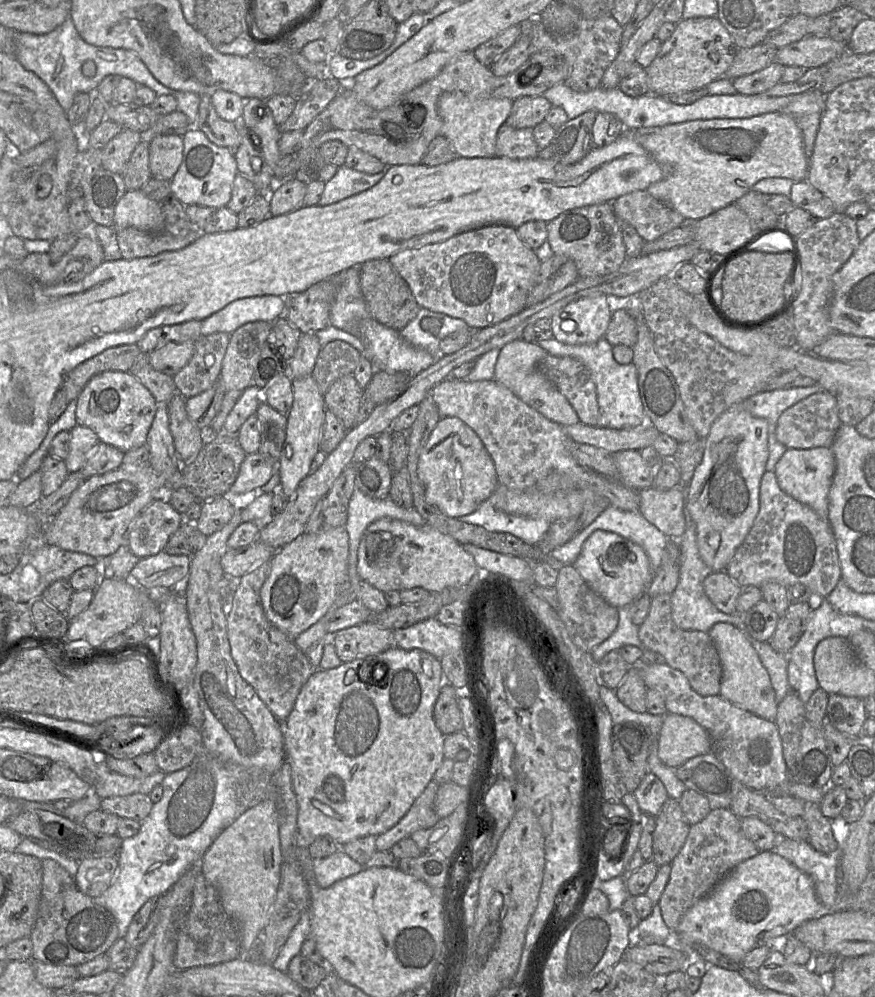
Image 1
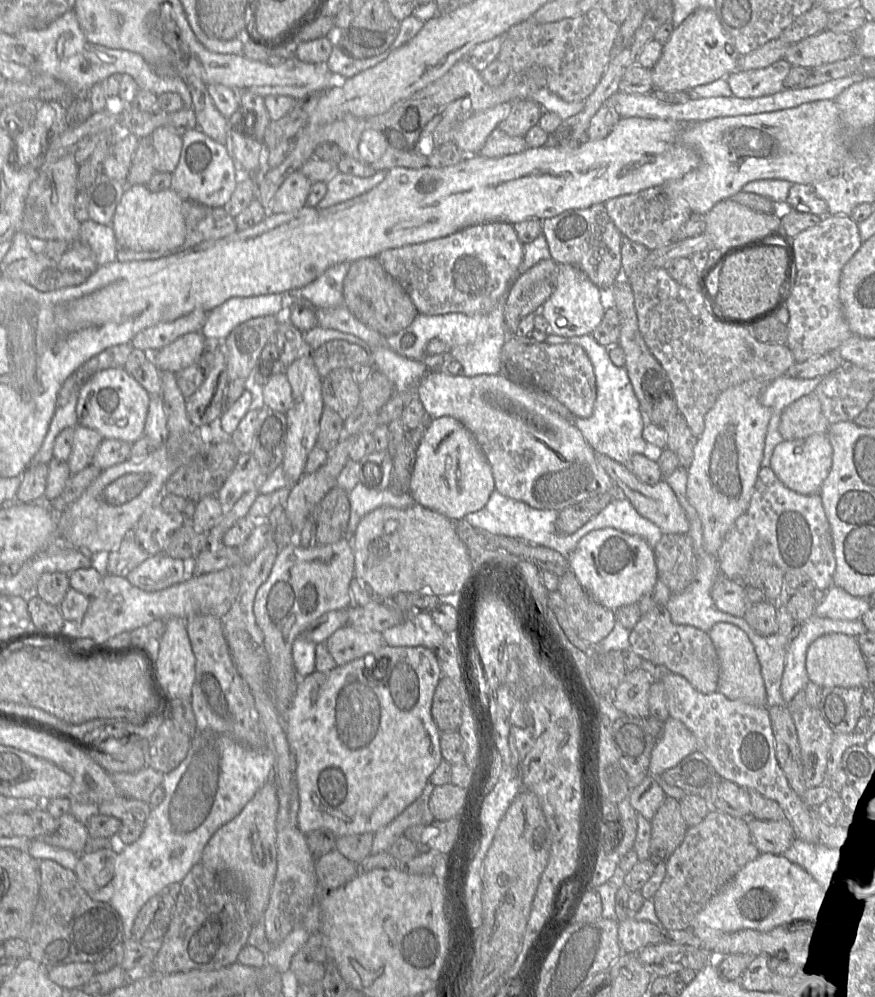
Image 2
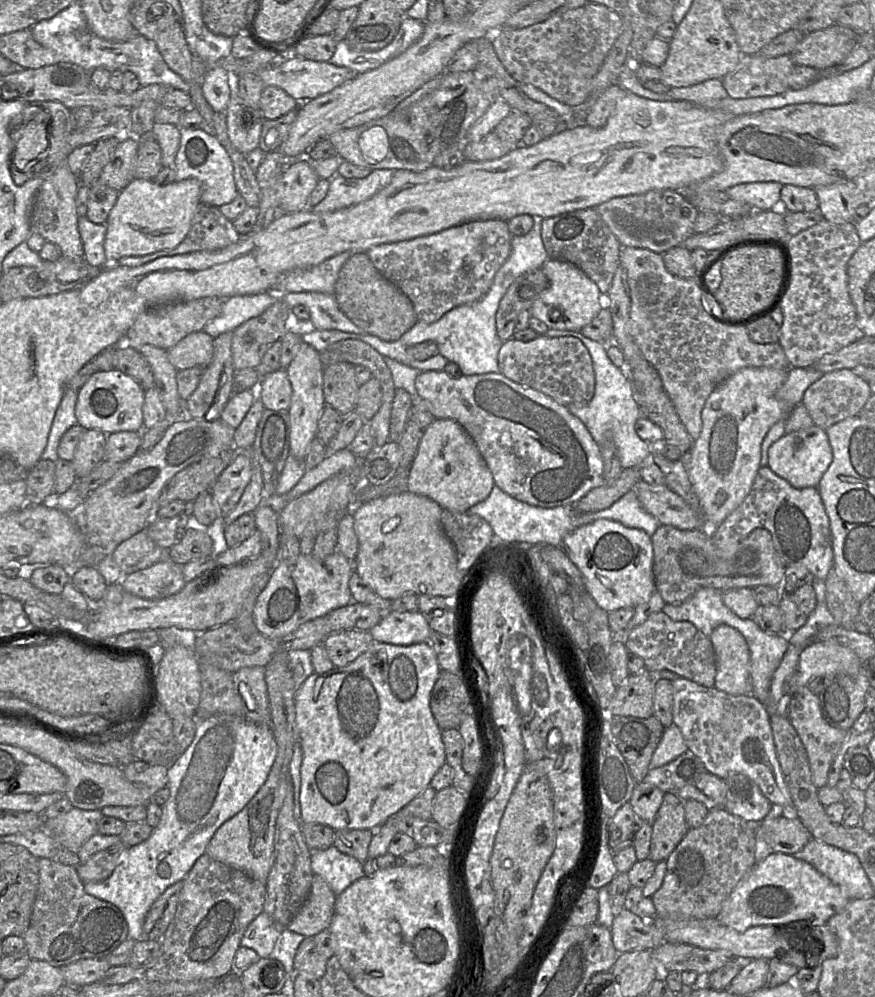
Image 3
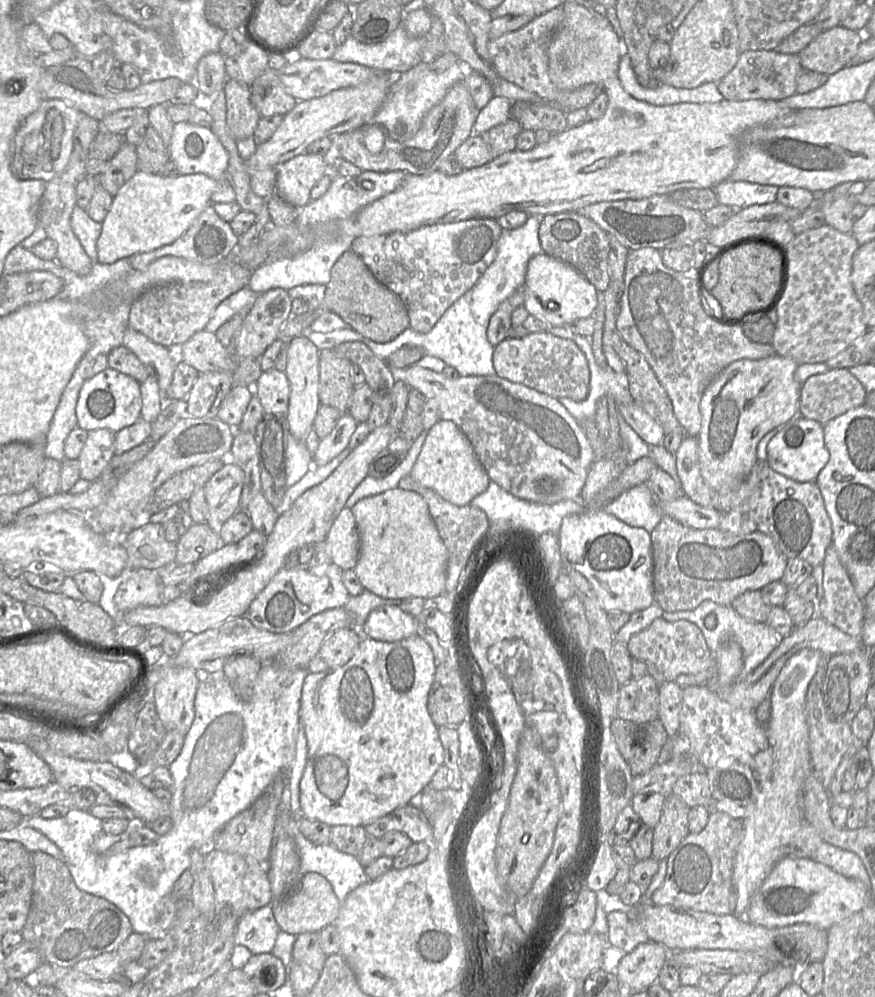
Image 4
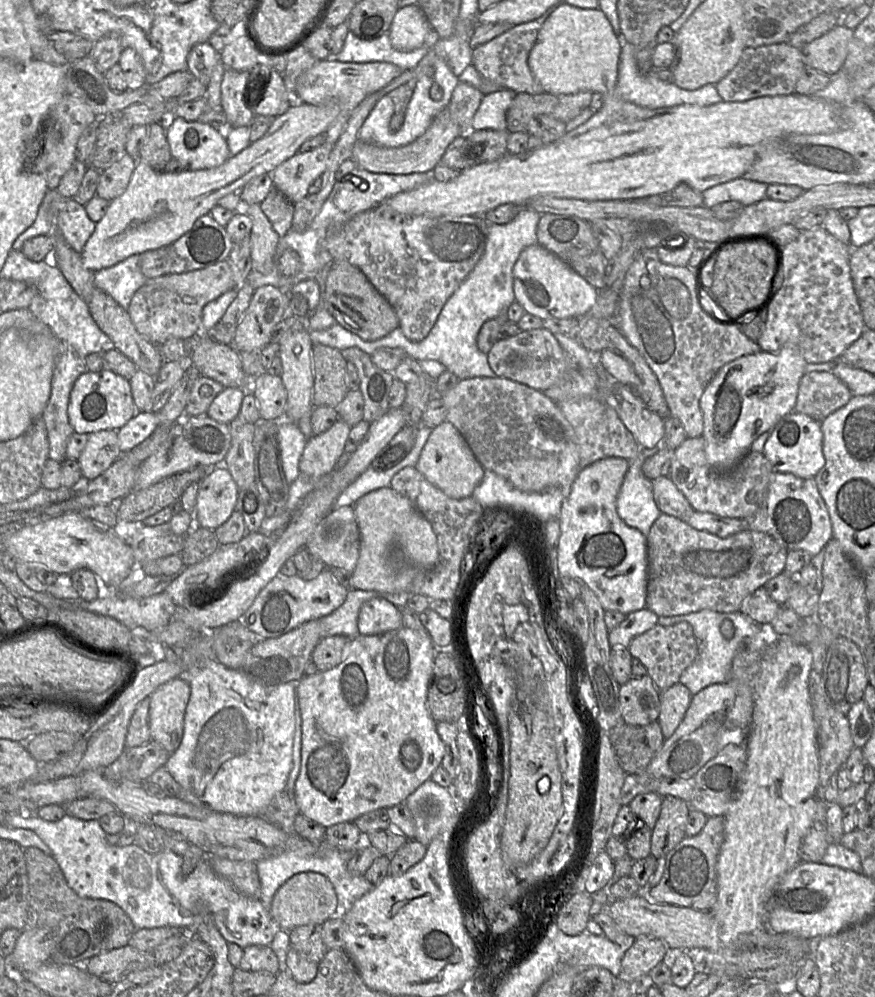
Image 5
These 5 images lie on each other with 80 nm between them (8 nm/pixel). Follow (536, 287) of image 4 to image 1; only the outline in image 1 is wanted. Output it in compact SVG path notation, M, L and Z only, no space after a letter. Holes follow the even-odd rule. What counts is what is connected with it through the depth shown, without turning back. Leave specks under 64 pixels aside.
M605 295L583 297L556 312L550 330L559 342L592 344L604 337L611 316Z

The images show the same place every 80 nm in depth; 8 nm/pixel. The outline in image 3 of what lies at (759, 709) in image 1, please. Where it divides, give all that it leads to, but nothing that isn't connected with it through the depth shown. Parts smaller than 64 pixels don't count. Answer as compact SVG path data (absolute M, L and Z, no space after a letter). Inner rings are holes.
M722 624L710 636L716 656L714 687L731 695L751 695L750 651L744 636Z

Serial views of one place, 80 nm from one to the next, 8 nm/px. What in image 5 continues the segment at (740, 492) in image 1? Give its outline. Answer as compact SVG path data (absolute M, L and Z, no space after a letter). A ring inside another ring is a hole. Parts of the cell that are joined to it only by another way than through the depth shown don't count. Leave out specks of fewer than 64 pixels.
M784 347L778 352L760 351L742 356L725 364L709 382L700 399L703 414L705 454L709 465L720 473L733 470L751 451L753 442L771 429L787 414L795 410L799 383L807 362L797 347Z

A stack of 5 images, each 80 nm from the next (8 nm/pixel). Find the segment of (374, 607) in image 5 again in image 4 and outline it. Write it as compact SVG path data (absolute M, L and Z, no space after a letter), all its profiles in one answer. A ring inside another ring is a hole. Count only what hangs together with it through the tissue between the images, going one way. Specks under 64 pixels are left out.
M384 605L372 610L359 630L364 637L395 642L416 634L416 618L399 606Z

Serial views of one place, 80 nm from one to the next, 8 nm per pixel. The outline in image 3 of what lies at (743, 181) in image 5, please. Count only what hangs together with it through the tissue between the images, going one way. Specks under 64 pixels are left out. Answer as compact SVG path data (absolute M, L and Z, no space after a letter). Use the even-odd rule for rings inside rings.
M750 182L729 187L725 193L732 199L745 202L755 210L770 210L780 200L784 185L779 182Z

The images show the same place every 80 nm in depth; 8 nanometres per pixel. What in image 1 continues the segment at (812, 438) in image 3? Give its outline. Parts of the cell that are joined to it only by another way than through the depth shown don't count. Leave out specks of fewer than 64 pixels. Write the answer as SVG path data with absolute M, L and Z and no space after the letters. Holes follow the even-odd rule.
M831 447L787 449L777 462L774 473L783 492L827 519L829 491L835 474L836 462Z

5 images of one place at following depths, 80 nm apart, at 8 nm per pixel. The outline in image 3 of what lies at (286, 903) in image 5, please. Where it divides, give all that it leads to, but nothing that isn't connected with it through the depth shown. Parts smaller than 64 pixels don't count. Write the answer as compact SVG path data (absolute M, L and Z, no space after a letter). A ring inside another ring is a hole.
M314 874L307 900L286 928L312 938L328 929L334 913L336 896L329 884L321 876Z

